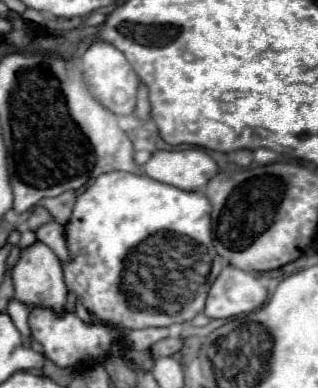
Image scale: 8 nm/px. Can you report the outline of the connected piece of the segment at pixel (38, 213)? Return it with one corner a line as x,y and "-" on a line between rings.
35,207
35,209
31,211
31,217
27,219
27,225
29,225
31,231
35,231
37,227
49,223
51,219
53,219
53,217
51,217
51,213
49,213
45,207

